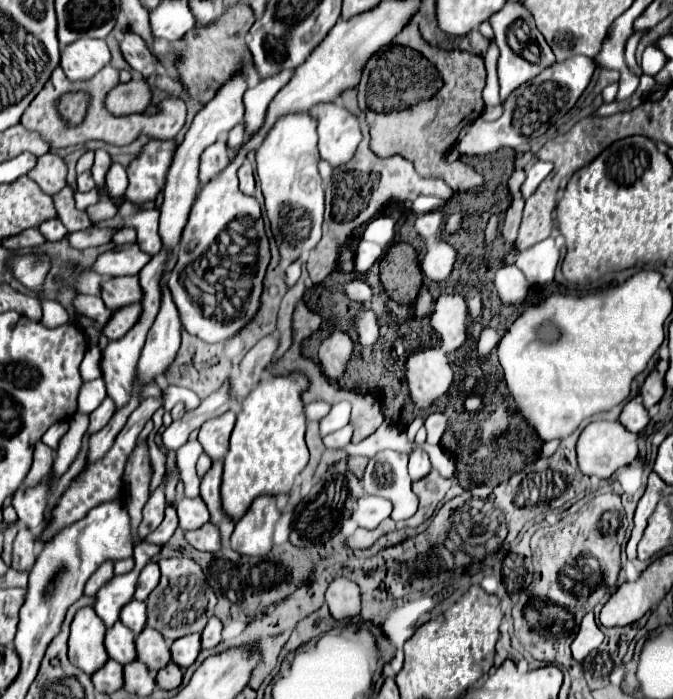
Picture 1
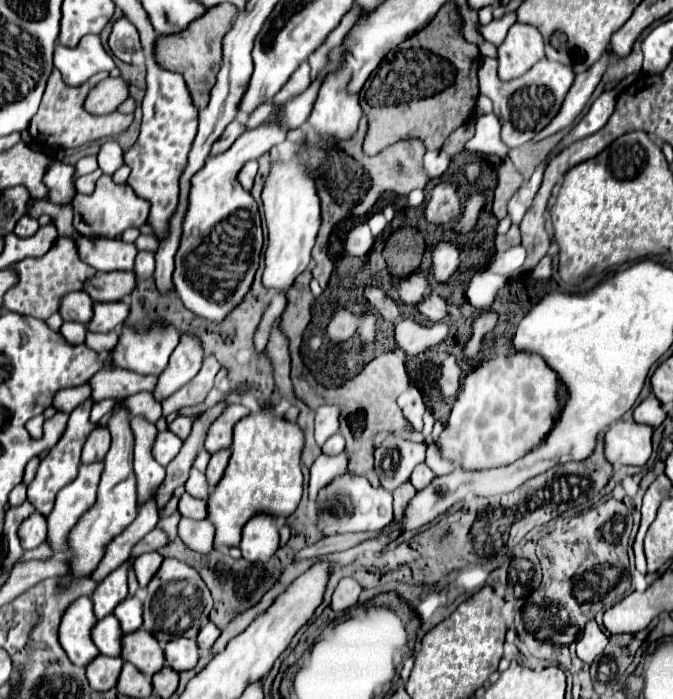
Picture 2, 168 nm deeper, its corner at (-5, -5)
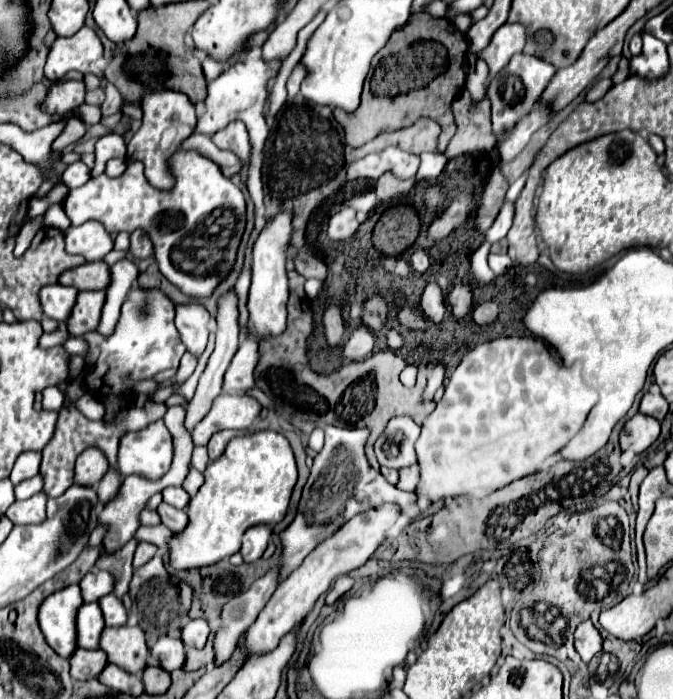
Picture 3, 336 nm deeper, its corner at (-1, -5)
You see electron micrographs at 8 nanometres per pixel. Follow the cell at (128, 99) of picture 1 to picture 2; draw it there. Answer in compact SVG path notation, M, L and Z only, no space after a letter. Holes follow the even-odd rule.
M107 77L103 81L99 81L85 99L85 111L93 113L93 115L105 115L117 109L119 103L123 103L127 99L127 83L123 79L113 79Z

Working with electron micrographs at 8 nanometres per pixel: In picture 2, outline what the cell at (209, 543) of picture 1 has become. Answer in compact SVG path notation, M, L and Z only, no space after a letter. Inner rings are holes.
M181 517L179 521L179 537L181 541L197 551L197 553L207 553L213 549L213 537L215 537L215 527L209 519L187 519L187 517Z

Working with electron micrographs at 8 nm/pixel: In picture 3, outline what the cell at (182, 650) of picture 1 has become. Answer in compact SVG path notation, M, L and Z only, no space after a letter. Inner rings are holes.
M159 637L151 647L151 655L165 671L175 671L185 665L185 645L181 639Z

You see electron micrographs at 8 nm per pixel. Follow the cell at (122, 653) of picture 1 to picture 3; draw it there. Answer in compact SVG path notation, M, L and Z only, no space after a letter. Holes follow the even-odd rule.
M83 603L77 611L77 643L83 649L99 649L99 635L103 633L103 613L97 603Z

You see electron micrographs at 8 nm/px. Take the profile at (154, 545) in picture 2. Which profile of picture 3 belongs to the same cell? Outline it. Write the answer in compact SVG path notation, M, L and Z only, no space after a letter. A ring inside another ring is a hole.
M131 539L121 551L117 551L115 555L103 555L99 561L97 561L97 567L99 569L105 569L109 571L113 577L115 577L115 595L121 597L127 589L129 589L129 583L131 583L131 575L133 575L133 567L131 567L131 561L133 561L133 553L135 553L135 547L139 545L139 539Z

